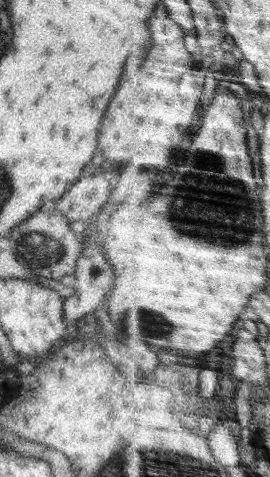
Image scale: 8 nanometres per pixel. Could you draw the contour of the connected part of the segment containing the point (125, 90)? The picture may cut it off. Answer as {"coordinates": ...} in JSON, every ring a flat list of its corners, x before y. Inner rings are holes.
{"coordinates":[[155,19,151,21,151,31,155,33,155,49,149,53,143,67,123,69,123,75,119,79,115,97,111,99,107,113,99,127,99,155,103,161,112,160,112,164,119,165,122,161,133,161,133,167,150,168,157,172,163,165,171,165,171,153,175,147,179,147,185,139,185,133,189,127,198,120,196,117,199,109,199,101,205,95,205,79,210,74,205,68,198,69,194,54,189,53,185,44,185,38,189,33,173,19]]}

